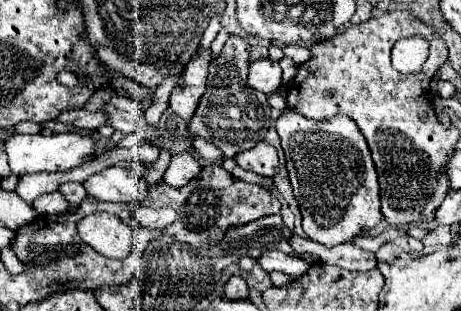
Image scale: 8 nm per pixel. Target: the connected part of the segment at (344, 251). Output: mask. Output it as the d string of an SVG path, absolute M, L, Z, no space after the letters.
M291 237L291 247L297 253L309 253L315 255L321 263L325 265L335 265L349 271L369 271L376 268L377 259L373 253L369 253L364 249L355 247L353 243L343 243L343 245L319 245L317 241L301 239L301 237Z

